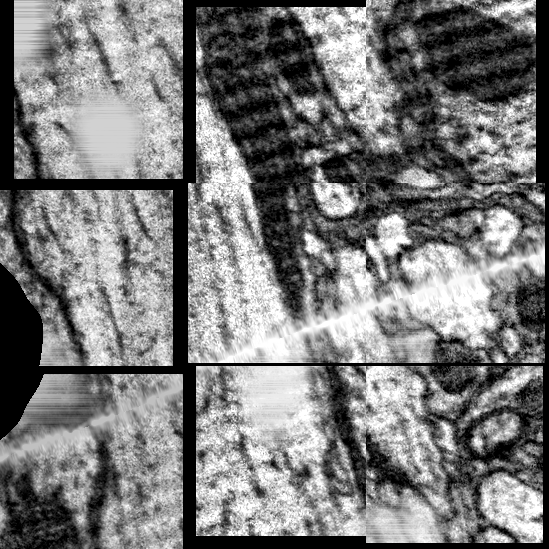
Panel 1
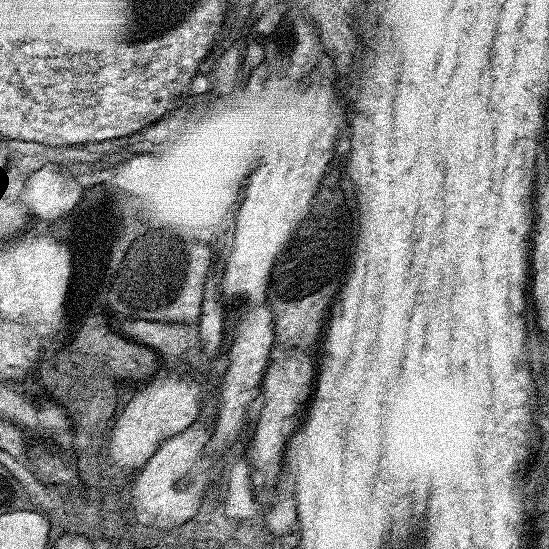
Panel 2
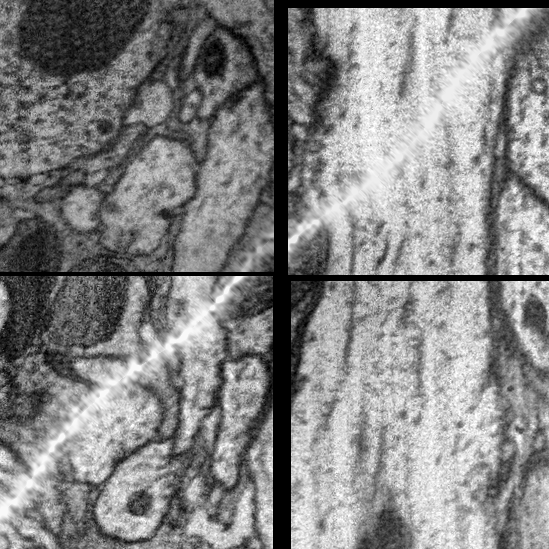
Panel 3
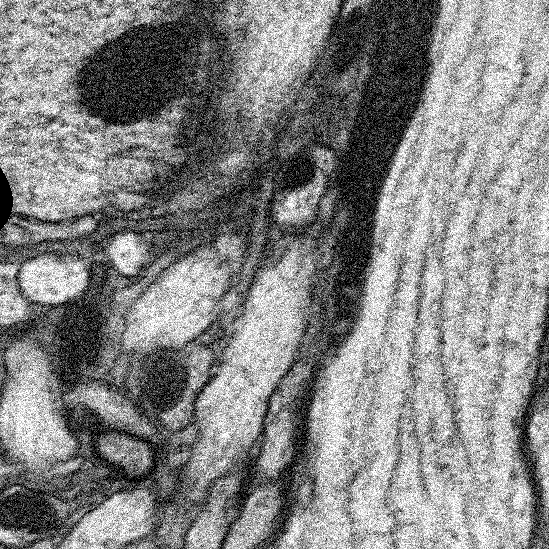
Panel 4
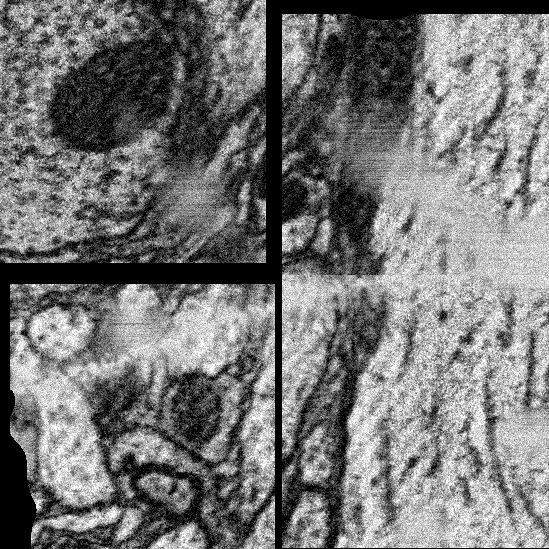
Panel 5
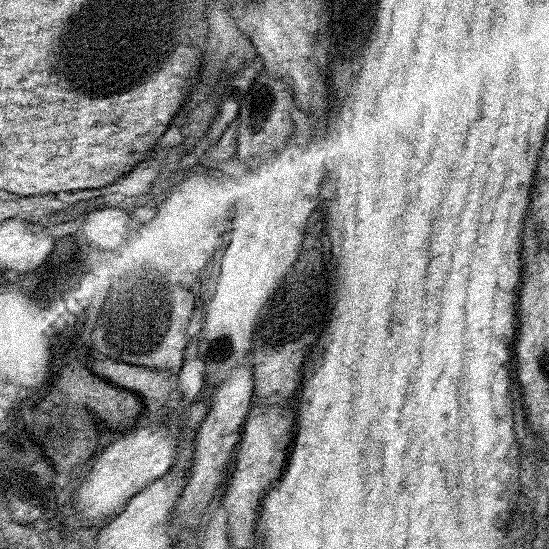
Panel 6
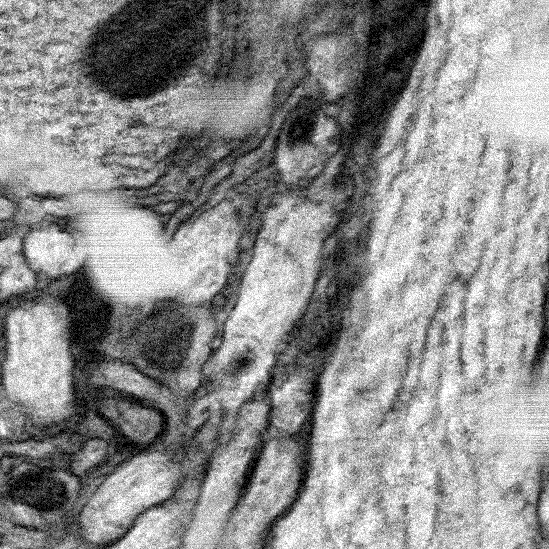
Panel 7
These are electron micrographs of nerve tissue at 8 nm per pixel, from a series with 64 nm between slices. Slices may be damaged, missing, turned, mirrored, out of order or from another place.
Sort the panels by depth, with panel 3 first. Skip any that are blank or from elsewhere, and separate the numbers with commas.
3, 2, 6, 7, 5, 4, 1

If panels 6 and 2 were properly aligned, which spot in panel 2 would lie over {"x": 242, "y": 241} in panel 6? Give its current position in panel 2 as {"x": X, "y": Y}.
{"x": 257, "y": 196}

